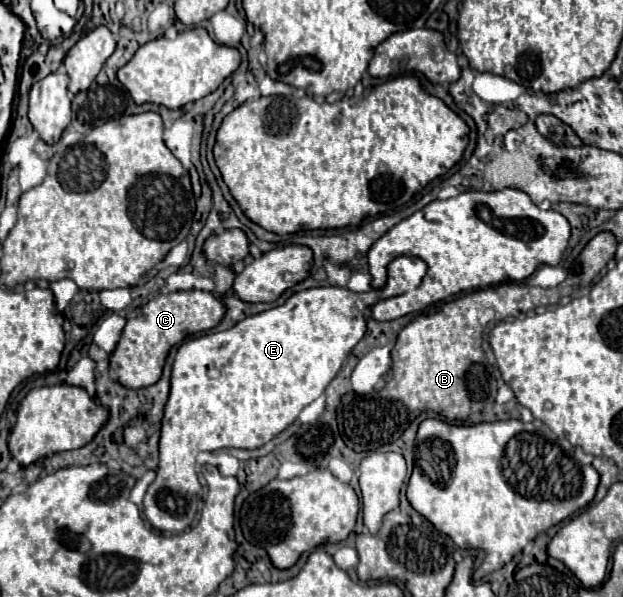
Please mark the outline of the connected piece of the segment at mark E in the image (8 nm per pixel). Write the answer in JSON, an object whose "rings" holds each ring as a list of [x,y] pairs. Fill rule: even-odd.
{"rings":[[[397,257],[389,263],[389,277],[383,289],[373,289],[367,293],[353,293],[345,287],[313,287],[293,293],[283,305],[269,311],[245,317],[235,327],[227,331],[209,333],[183,343],[175,355],[171,371],[169,401],[165,405],[159,453],[161,461],[157,467],[157,477],[149,485],[143,505],[145,517],[159,531],[179,533],[185,531],[195,515],[203,493],[203,487],[195,473],[195,457],[199,451],[217,451],[225,447],[257,449],[287,429],[301,409],[315,401],[325,387],[339,373],[343,361],[351,349],[365,335],[363,305],[375,305],[377,301],[407,293],[423,281],[427,265],[419,257]]]}

